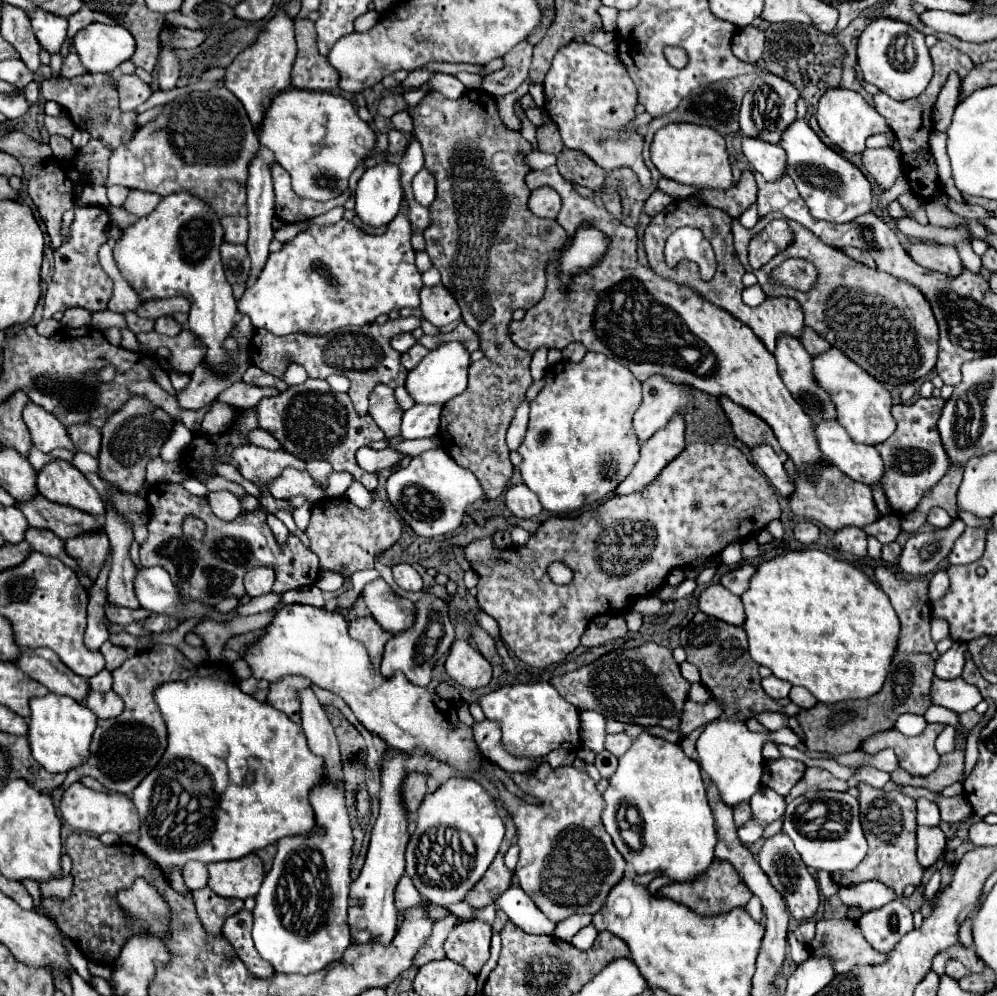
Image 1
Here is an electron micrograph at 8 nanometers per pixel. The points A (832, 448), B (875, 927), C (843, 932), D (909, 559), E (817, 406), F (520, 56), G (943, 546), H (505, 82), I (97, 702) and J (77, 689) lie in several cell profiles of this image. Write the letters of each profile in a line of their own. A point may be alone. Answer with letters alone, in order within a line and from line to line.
A
B
C
D G
E
F H
I
J

